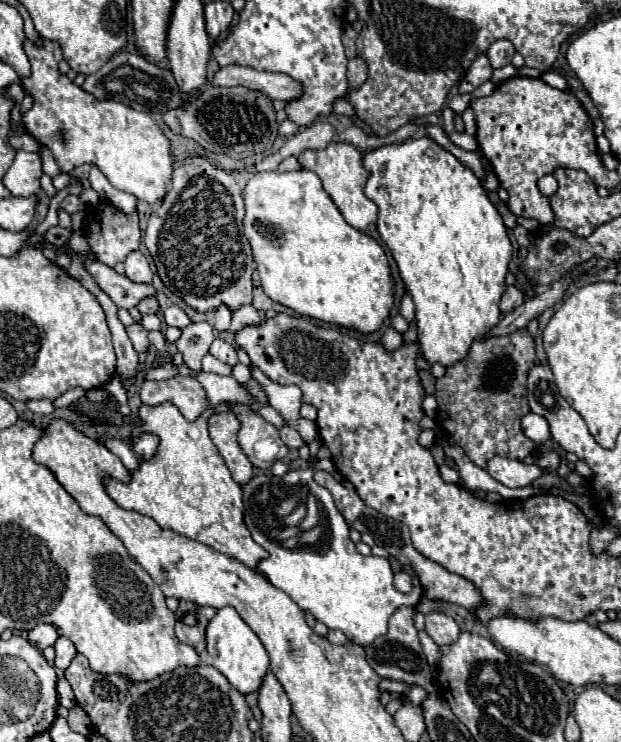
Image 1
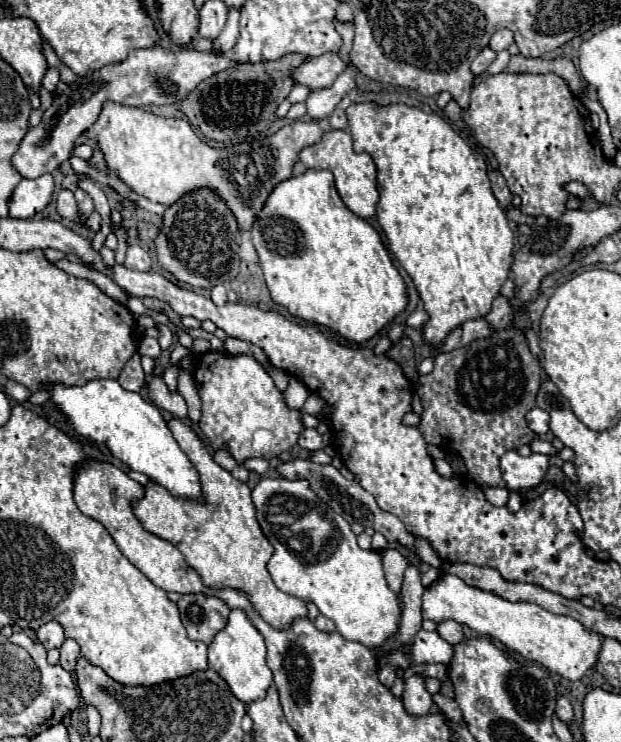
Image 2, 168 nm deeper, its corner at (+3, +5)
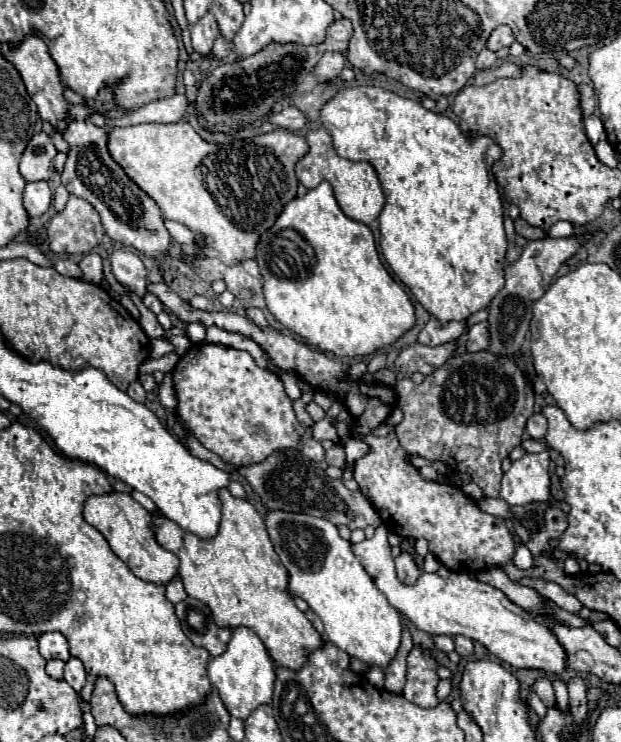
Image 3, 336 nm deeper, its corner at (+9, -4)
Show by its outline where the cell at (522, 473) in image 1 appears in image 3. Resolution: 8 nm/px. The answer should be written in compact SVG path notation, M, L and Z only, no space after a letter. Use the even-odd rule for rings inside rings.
M549 450L541 454L525 454L503 474L499 498L511 506L547 502L549 486Z

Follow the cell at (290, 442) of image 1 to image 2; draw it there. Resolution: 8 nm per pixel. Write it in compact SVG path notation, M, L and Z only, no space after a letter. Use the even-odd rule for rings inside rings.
M305 429L305 431L301 433L301 437L299 437L299 445L301 445L303 449L307 449L307 451L319 451L319 449L325 447L321 435L317 433L317 429Z

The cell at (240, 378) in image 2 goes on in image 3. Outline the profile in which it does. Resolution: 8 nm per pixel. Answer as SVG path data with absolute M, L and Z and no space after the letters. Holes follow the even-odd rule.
M217 344L191 346L173 368L177 414L191 434L235 468L263 462L277 450L297 448L303 426L297 422L281 380L259 368L249 352Z

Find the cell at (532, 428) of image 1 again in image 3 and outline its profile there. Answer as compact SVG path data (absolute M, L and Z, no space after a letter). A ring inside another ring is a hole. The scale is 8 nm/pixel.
M533 414L529 420L527 420L527 434L533 438L533 440L541 440L547 432L547 420L543 414Z

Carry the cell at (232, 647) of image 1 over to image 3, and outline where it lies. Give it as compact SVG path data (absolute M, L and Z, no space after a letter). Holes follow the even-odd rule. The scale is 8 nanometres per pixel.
M237 626L233 628L227 650L221 656L209 660L207 676L211 680L211 686L217 688L229 714L245 720L257 706L271 702L273 680L275 680L273 668L275 668L275 662L267 652L265 644L259 640L259 636L245 626Z

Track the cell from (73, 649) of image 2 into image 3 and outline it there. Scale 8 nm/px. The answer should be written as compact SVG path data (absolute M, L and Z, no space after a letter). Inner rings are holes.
M71 656L67 662L65 662L65 676L63 676L63 680L75 690L75 692L79 692L81 688L83 688L83 684L85 684L85 668L83 668L83 664L81 664L81 660L79 658L75 658L75 656Z

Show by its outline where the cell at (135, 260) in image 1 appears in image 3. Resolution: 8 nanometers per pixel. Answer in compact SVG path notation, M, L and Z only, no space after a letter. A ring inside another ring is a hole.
M115 250L111 254L111 270L121 284L127 284L139 298L145 296L147 270L139 256L129 250Z

